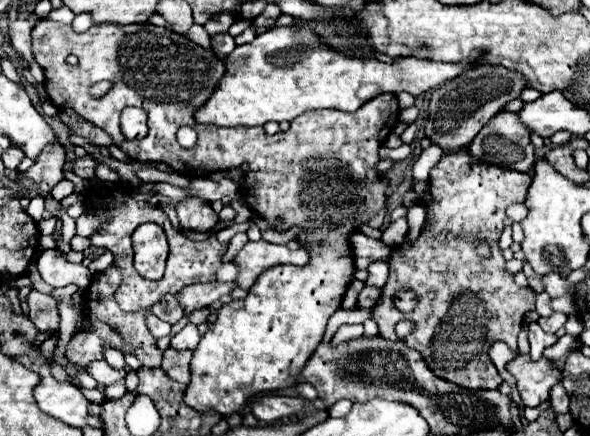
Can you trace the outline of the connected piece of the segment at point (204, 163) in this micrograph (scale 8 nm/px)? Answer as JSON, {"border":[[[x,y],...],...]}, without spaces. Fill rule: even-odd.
{"border":[[[39,20],[37,26],[33,28],[31,36],[33,36],[33,54],[35,54],[35,60],[41,64],[43,72],[45,72],[45,88],[47,88],[47,94],[49,94],[49,98],[53,100],[53,104],[55,104],[57,108],[67,108],[67,106],[69,106],[69,108],[73,108],[77,114],[81,114],[87,122],[91,122],[91,124],[103,128],[103,130],[111,136],[111,140],[115,142],[115,146],[121,148],[131,160],[135,160],[135,162],[165,162],[165,164],[169,164],[175,172],[179,172],[179,174],[183,174],[183,176],[187,176],[187,178],[209,176],[209,174],[213,174],[213,172],[217,172],[217,170],[239,168],[241,164],[247,162],[247,178],[249,178],[249,184],[239,184],[239,192],[241,192],[243,202],[249,206],[249,210],[253,210],[253,212],[259,214],[263,220],[267,220],[267,224],[269,224],[273,230],[277,230],[277,232],[287,232],[287,230],[293,228],[293,226],[297,226],[297,228],[303,232],[303,236],[297,236],[297,242],[309,252],[309,262],[307,262],[307,266],[283,264],[283,266],[273,266],[273,268],[265,270],[265,272],[257,278],[257,282],[251,286],[247,298],[243,298],[243,300],[233,300],[233,302],[225,304],[225,306],[217,312],[215,324],[209,324],[209,330],[205,332],[205,336],[201,338],[197,350],[193,352],[193,360],[191,360],[191,382],[189,382],[187,392],[185,392],[185,402],[187,402],[189,406],[197,408],[197,410],[209,410],[209,408],[213,408],[213,410],[217,410],[221,416],[227,416],[227,414],[231,414],[231,412],[239,412],[239,410],[243,408],[243,404],[247,402],[247,398],[251,398],[251,396],[257,394],[257,392],[283,390],[283,388],[295,386],[299,372],[303,370],[305,362],[309,360],[309,356],[315,352],[317,344],[319,344],[321,338],[323,338],[327,320],[331,318],[333,312],[337,312],[337,310],[341,308],[341,300],[343,300],[343,296],[345,296],[349,284],[353,282],[355,264],[353,264],[353,250],[351,250],[351,246],[349,246],[349,236],[351,236],[353,232],[357,232],[361,224],[369,224],[369,220],[371,220],[373,216],[377,216],[381,210],[385,210],[385,202],[387,202],[387,194],[385,194],[385,192],[387,192],[389,182],[387,182],[383,176],[379,176],[379,172],[375,170],[375,166],[377,166],[377,162],[379,162],[379,148],[381,148],[381,144],[385,142],[385,138],[391,134],[391,130],[393,130],[393,126],[395,126],[395,122],[397,122],[397,118],[399,118],[397,98],[395,98],[393,94],[381,94],[381,96],[377,96],[377,98],[365,102],[365,106],[361,106],[357,112],[351,112],[351,114],[349,114],[349,112],[339,112],[339,110],[311,110],[311,112],[305,112],[303,116],[295,118],[295,120],[291,122],[291,130],[289,130],[289,132],[277,132],[275,136],[267,136],[267,134],[265,134],[263,130],[259,130],[259,128],[245,128],[245,126],[239,126],[239,128],[217,128],[217,126],[209,126],[209,124],[203,124],[203,126],[201,126],[199,122],[195,122],[193,114],[195,114],[195,110],[199,110],[199,108],[209,100],[209,96],[213,94],[213,90],[217,88],[217,84],[221,82],[221,78],[223,78],[223,74],[225,74],[225,62],[223,62],[221,58],[217,58],[213,50],[201,48],[201,46],[197,46],[195,42],[187,40],[187,38],[181,36],[181,34],[175,34],[175,32],[169,30],[169,28],[159,28],[159,26],[153,26],[153,24],[147,24],[147,22],[145,22],[145,24],[127,24],[127,26],[123,26],[123,24],[95,24],[95,26],[91,26],[87,32],[77,34],[77,32],[73,32],[73,28],[71,28],[69,24],[51,22],[51,20]],[[69,56],[75,56],[77,62],[75,62],[75,64],[69,64],[69,60],[67,60]],[[129,56],[139,56],[139,66],[137,66]],[[99,80],[113,80],[113,88],[109,90],[107,96],[103,96],[101,100],[95,100],[95,98],[91,98],[89,88],[91,88],[91,84],[95,84],[95,82],[99,82]],[[127,106],[139,106],[139,108],[145,108],[145,110],[149,112],[149,134],[147,134],[143,140],[127,140],[127,138],[121,134],[119,116],[121,116],[123,108],[127,108]],[[179,126],[191,126],[191,128],[195,128],[195,130],[201,130],[201,128],[203,128],[203,132],[197,132],[199,138],[197,138],[197,144],[195,144],[191,150],[181,148],[181,146],[177,144],[175,132],[179,130]],[[311,238],[325,238],[325,244],[319,244],[319,240],[311,240]]]}

